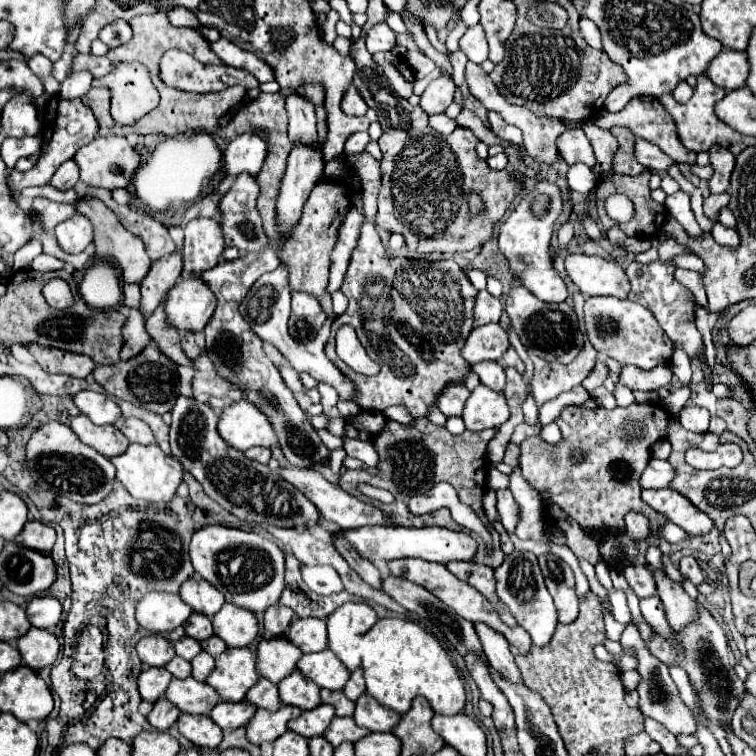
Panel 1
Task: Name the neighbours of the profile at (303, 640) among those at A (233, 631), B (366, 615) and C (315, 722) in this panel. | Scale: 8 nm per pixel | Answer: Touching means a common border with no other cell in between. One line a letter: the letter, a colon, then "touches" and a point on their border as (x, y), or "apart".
A: apart
B: touches (326, 632)
C: apart

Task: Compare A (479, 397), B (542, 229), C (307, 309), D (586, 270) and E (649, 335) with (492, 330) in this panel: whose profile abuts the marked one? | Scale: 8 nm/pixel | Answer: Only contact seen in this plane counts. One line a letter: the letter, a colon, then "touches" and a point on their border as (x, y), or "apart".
A: apart
B: apart
C: apart
D: apart
E: apart

